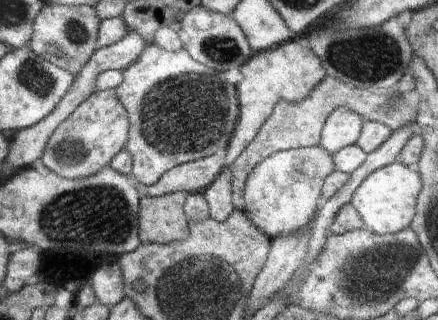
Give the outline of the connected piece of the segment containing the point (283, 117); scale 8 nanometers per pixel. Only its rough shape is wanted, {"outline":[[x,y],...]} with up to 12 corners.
{"outline":[[326,76],[306,94],[280,100],[229,166],[235,209],[246,178],[273,153],[318,146],[333,109],[397,130],[414,122],[405,99]]}

